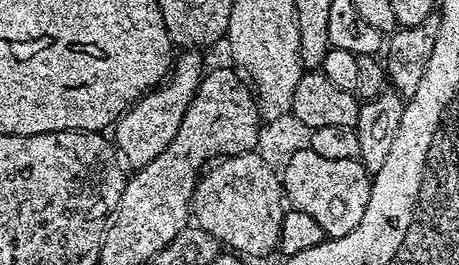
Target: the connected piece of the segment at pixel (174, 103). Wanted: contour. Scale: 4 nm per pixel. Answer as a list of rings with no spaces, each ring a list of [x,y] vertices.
[[[195,51],[180,52],[174,62],[173,72],[167,80],[158,89],[151,90],[142,99],[136,101],[114,126],[114,148],[128,166],[131,164],[132,170],[142,169],[153,159],[157,159],[157,155],[161,155],[161,151],[165,151],[165,147],[169,147],[173,135],[177,135],[177,129],[181,127],[185,111],[189,107],[193,95],[199,90],[199,82],[205,76],[203,61],[199,57],[202,56]]]

